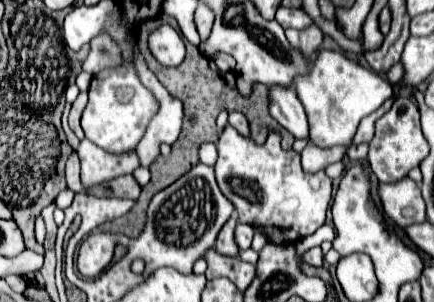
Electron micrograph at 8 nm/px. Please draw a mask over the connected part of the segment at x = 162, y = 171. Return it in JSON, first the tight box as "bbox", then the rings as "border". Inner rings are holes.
{"bbox":[113,16,295,238],"border":[[[157,16],[155,20],[143,22],[143,24],[139,26],[139,36],[137,36],[137,38],[139,38],[139,42],[137,42],[137,44],[139,44],[139,52],[143,54],[147,68],[159,78],[159,82],[169,90],[169,94],[175,96],[175,98],[179,98],[179,100],[183,102],[185,120],[183,120],[183,130],[181,130],[179,138],[171,144],[171,154],[169,154],[169,156],[159,156],[159,158],[149,166],[149,170],[151,170],[151,180],[149,180],[147,186],[143,186],[141,196],[137,198],[135,206],[131,208],[131,212],[125,216],[125,220],[123,220],[125,230],[113,230],[113,232],[123,232],[123,234],[129,236],[129,238],[137,238],[137,236],[143,232],[143,226],[145,226],[145,220],[147,220],[149,200],[151,200],[159,190],[163,190],[163,188],[171,186],[175,180],[179,180],[185,172],[189,172],[189,170],[199,162],[199,160],[197,160],[197,150],[199,150],[199,146],[201,146],[203,142],[215,142],[215,140],[217,140],[219,132],[217,132],[217,126],[215,126],[215,118],[217,118],[219,110],[227,108],[229,112],[233,112],[233,110],[243,112],[243,114],[249,118],[249,124],[251,124],[253,130],[255,130],[255,132],[251,132],[251,136],[253,136],[255,140],[261,140],[261,142],[263,142],[263,140],[265,140],[265,134],[267,134],[269,130],[281,134],[283,148],[291,148],[291,146],[293,146],[293,140],[295,140],[287,130],[283,130],[279,124],[275,124],[275,120],[269,116],[269,112],[267,112],[267,108],[269,108],[269,90],[267,90],[267,86],[255,84],[253,94],[251,94],[249,98],[239,96],[239,92],[235,90],[235,74],[221,74],[221,72],[217,70],[215,62],[213,62],[211,58],[203,56],[203,54],[199,52],[199,48],[193,46],[191,42],[185,42],[185,44],[187,44],[187,56],[185,56],[185,60],[183,60],[181,66],[177,66],[177,68],[161,66],[161,64],[151,56],[151,52],[147,50],[147,44],[143,44],[143,38],[147,38],[149,32],[151,32],[157,24],[171,24],[173,28],[177,28],[177,20],[175,20],[175,18],[169,18],[169,16]],[[189,116],[195,116],[195,122],[191,122]]]}

